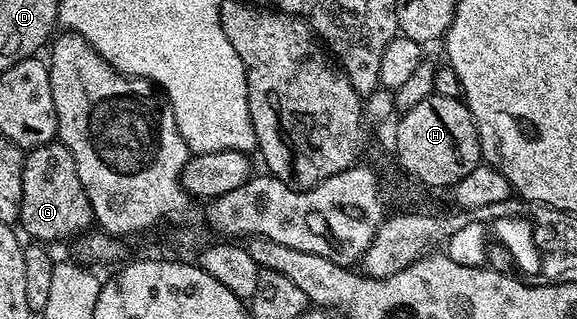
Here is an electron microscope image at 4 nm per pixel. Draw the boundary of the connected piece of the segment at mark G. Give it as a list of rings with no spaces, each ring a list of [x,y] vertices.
[[[52,142],[43,144],[40,148],[32,148],[23,157],[23,170],[21,174],[21,210],[19,220],[28,232],[30,239],[35,242],[48,242],[47,240],[67,240],[78,237],[92,227],[93,217],[91,203],[85,194],[85,186],[81,186],[81,177],[77,175],[77,162],[73,154],[64,144]]]

